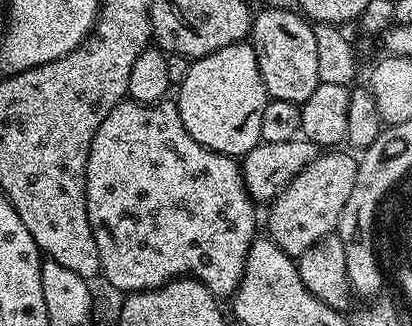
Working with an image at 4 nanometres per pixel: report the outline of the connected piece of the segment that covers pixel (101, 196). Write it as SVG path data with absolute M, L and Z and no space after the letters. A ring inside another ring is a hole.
M125 100L118 103L108 113L106 120L98 124L98 132L94 132L94 140L90 144L90 156L86 160L86 208L90 228L94 232L94 240L98 244L100 257L100 274L116 290L135 292L137 290L153 290L172 282L176 278L189 276L200 279L211 294L217 299L228 300L240 287L240 281L246 268L246 256L250 252L250 244L258 237L256 230L256 210L251 195L244 186L244 176L241 163L231 154L219 154L194 140L190 132L182 124L182 116L178 112L175 101L146 103Z

